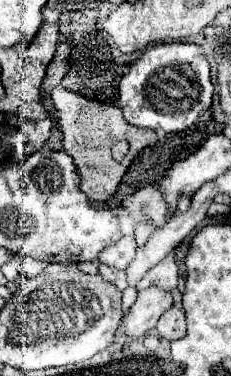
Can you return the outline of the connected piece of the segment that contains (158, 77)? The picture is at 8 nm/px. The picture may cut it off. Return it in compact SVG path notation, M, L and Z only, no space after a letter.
M156 44L154 48L146 50L140 60L130 64L130 70L120 80L120 108L124 112L124 118L128 124L136 128L150 128L150 130L164 130L164 132L182 132L190 128L202 114L202 110L210 108L212 104L212 92L214 86L210 82L210 64L196 44Z

